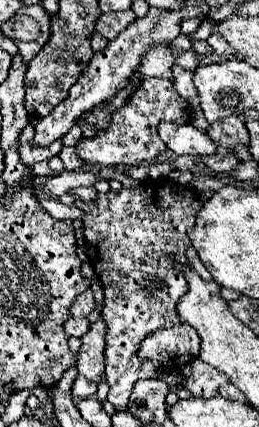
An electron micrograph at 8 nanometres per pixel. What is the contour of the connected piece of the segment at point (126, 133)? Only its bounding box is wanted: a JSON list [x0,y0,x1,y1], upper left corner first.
[75,78,191,166]

